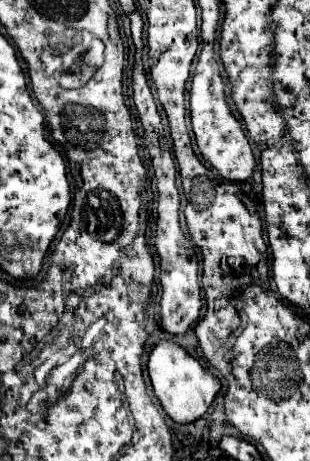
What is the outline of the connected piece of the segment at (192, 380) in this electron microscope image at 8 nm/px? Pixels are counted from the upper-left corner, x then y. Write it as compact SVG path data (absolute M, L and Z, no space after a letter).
M160 339L152 345L148 359L148 375L152 379L154 395L176 423L192 423L202 417L214 401L216 393L220 391L220 381L210 375L196 359L192 359L178 343L168 339Z

